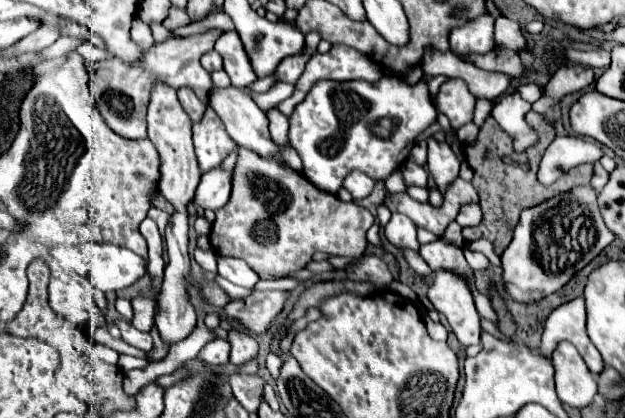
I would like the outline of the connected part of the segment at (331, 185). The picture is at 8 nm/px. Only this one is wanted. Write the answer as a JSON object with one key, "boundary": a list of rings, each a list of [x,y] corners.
{"boundary":[[[382,76],[374,84],[364,82],[364,80],[352,80],[352,82],[324,80],[324,82],[314,84],[306,100],[298,104],[294,114],[290,116],[290,142],[298,150],[304,162],[304,176],[320,190],[336,194],[342,186],[342,180],[346,178],[350,170],[362,170],[372,180],[388,178],[398,168],[398,164],[402,164],[408,158],[414,146],[414,140],[428,126],[432,126],[436,118],[438,118],[438,112],[434,108],[426,82],[418,82],[410,86],[404,80],[398,80],[396,76],[392,78]]]}

